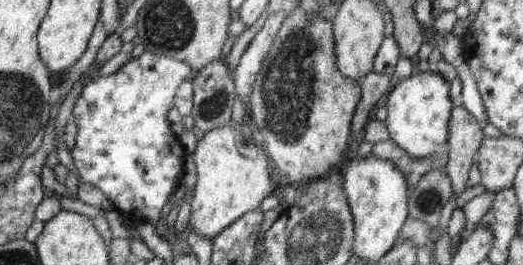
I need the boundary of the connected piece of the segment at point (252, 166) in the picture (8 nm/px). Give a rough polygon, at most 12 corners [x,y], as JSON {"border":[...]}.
{"border":[[244,122],[197,141],[191,234],[213,242],[260,208],[267,153],[244,156]]}

